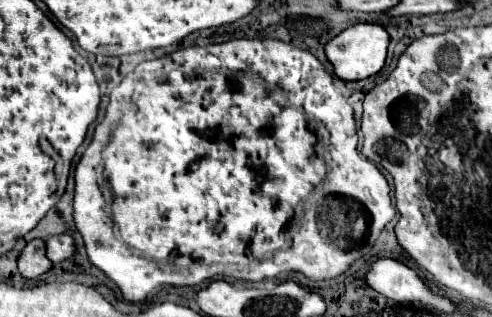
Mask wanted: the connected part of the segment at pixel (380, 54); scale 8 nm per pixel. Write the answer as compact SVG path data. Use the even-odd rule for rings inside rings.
M356 24L332 38L326 44L326 56L334 66L334 74L342 80L362 80L368 76L374 76L376 72L382 70L384 60L386 60L386 50L388 50L390 36L384 26L380 24Z

